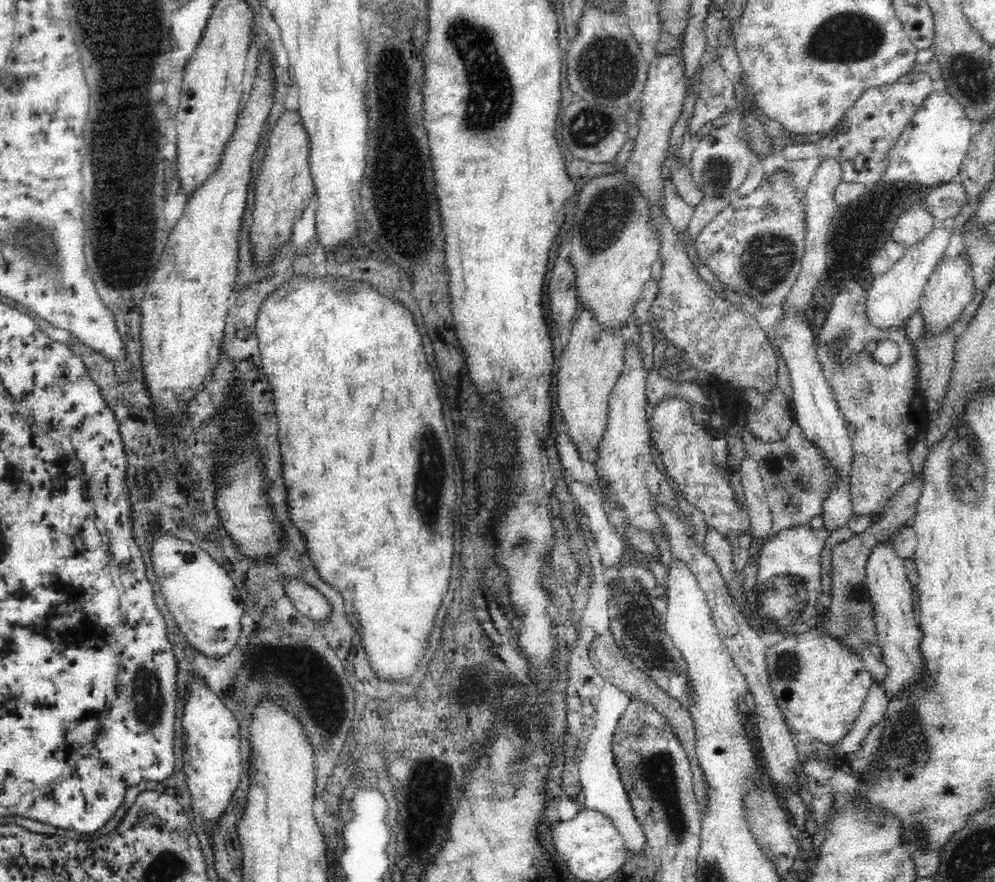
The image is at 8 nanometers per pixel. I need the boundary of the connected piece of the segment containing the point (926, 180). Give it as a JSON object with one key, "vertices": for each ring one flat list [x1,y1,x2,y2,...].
{"vertices":[[938,85,921,102,920,108,912,116,910,124,904,128,894,148,888,152,886,170,880,178,886,184,908,182,918,186,942,186,952,178,958,178,960,166,971,146,973,131,972,120,957,104,944,85]]}

